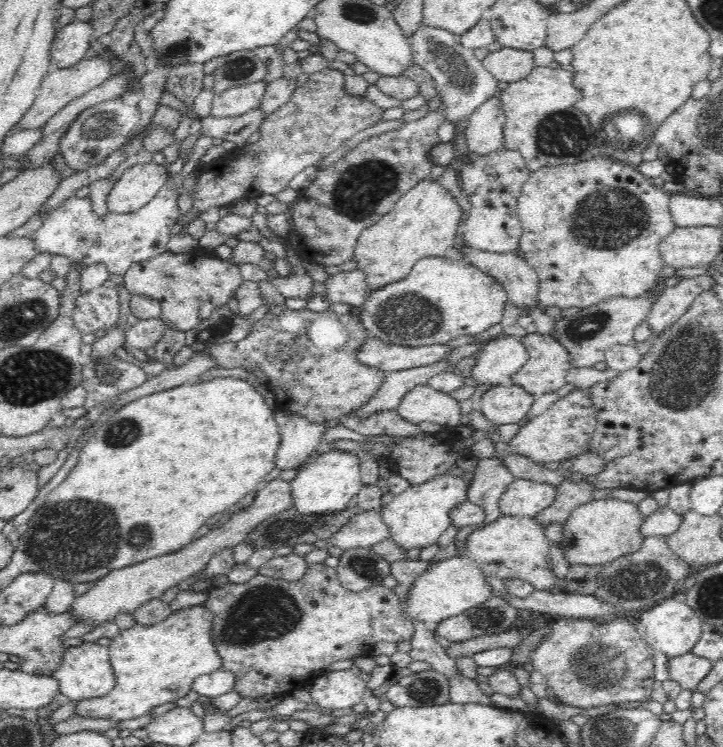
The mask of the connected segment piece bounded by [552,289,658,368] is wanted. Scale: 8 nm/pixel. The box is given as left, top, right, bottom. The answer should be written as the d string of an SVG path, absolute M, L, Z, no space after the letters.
M658 289L650 290L647 293L642 293L639 297L612 297L607 298L604 302L599 302L594 306L581 309L580 312L571 317L557 318L556 328L552 332L552 336L560 341L570 357L570 363L573 368L586 368L595 366L599 361L605 360L605 350L614 345L630 345L635 337L635 330L638 325L644 320L647 320L652 304L656 302L658 297Z

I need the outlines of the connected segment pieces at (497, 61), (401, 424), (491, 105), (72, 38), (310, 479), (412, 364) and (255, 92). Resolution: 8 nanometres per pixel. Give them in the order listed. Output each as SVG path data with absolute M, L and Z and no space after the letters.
M502 47L500 50L488 53L483 65L498 82L516 82L526 78L535 67L533 51Z
M382 410L376 414L370 414L368 418L344 418L341 424L346 428L366 436L378 436L387 434L391 436L401 436L402 438L412 438L421 432L417 424L406 422L394 410Z
M498 96L480 104L465 128L469 151L480 157L490 155L504 148L504 124L506 122L503 107Z
M73 21L58 29L51 46L50 58L56 68L74 66L92 44L93 26L89 22Z
M332 449L318 455L311 463L300 466L291 480L292 506L302 515L339 513L347 507L363 486L362 466L356 453Z
M369 335L356 357L361 364L390 374L440 362L449 358L450 353L451 348L447 343L411 347L387 343Z
M259 80L251 82L248 86L228 88L220 94L215 94L210 116L215 118L242 116L248 110L260 107L266 90L266 81Z

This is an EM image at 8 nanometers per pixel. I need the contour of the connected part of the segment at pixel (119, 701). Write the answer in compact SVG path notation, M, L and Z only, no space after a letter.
M190 606L170 613L166 620L156 625L137 624L129 630L120 630L120 634L109 646L109 659L116 675L114 690L102 697L78 701L75 715L114 721L130 720L148 715L156 706L169 702L176 703L179 698L184 698L192 690L196 678L210 674L222 666L220 655L212 639L212 618L214 613L210 613L206 606Z

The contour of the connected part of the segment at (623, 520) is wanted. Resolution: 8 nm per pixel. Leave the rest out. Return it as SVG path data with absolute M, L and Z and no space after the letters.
M609 497L580 505L572 511L562 530L558 547L571 566L606 566L608 563L640 550L645 536L640 528L645 516L637 504Z

